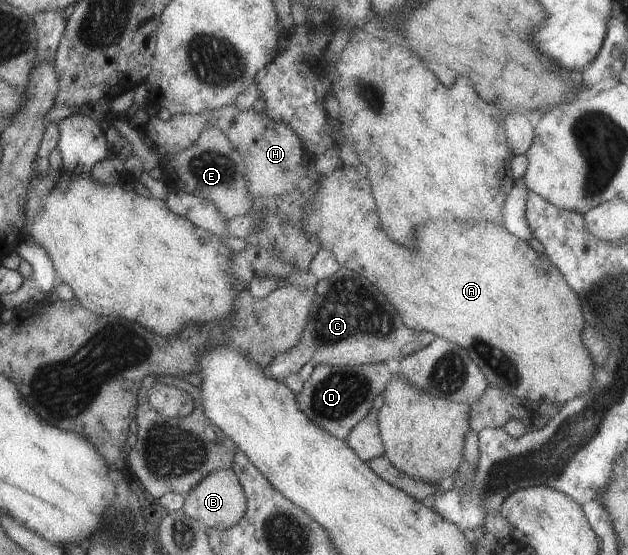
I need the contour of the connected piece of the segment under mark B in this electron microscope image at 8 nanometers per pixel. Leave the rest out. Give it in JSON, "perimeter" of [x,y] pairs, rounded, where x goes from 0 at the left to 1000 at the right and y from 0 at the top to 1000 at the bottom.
{"perimeter":[[[346,847],[326,858],[296,894],[291,924],[306,937],[315,937],[328,953],[357,955],[379,944],[393,917],[393,905],[376,856],[363,847]]]}

